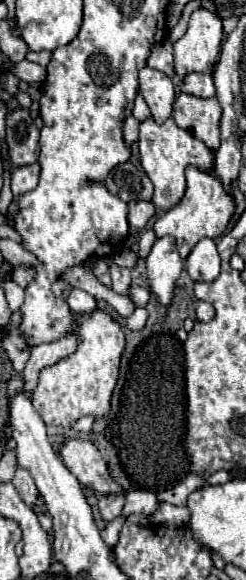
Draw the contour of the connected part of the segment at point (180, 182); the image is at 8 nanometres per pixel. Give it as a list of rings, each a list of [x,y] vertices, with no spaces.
[[[154,118],[140,122],[140,164],[146,170],[148,178],[154,184],[154,204],[158,210],[170,210],[180,202],[186,188],[184,170],[190,164],[196,164],[200,170],[212,170],[212,154],[204,142],[196,140],[188,130],[176,126],[174,118],[168,118],[164,124],[156,124]]]

